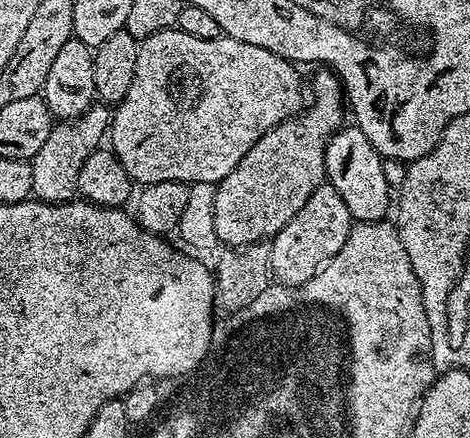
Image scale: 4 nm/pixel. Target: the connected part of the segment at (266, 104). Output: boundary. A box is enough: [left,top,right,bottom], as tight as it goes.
[109,28,305,186]

